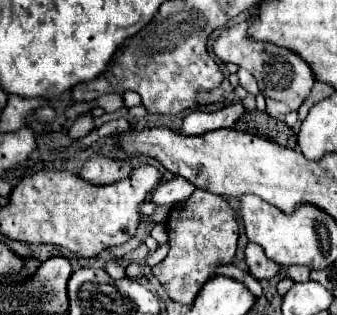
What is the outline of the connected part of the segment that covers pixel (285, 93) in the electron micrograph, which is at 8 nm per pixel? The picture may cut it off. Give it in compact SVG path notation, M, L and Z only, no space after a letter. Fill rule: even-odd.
M247 16L241 22L235 22L235 24L223 28L213 42L213 52L223 62L233 62L239 68L249 70L255 76L259 90L267 100L267 114L273 118L283 118L285 114L299 110L299 106L305 102L305 98L309 96L309 92L315 84L315 76L313 76L313 70L309 68L309 64L305 64L301 56L293 54L293 50L269 44L269 42L253 40L249 36L251 18L253 16Z

